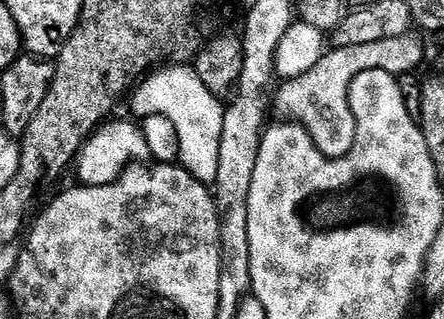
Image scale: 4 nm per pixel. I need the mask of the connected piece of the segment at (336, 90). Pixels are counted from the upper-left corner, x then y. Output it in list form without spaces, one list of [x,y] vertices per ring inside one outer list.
[[[415,33],[387,37],[369,45],[353,45],[352,47],[335,47],[328,50],[309,69],[309,73],[301,73],[295,79],[288,79],[278,84],[273,95],[273,107],[281,116],[303,126],[313,141],[319,146],[321,153],[331,159],[346,155],[348,148],[354,147],[357,137],[353,109],[351,108],[351,83],[361,73],[381,67],[389,74],[403,77],[406,71],[415,71],[423,59],[423,43]]]

